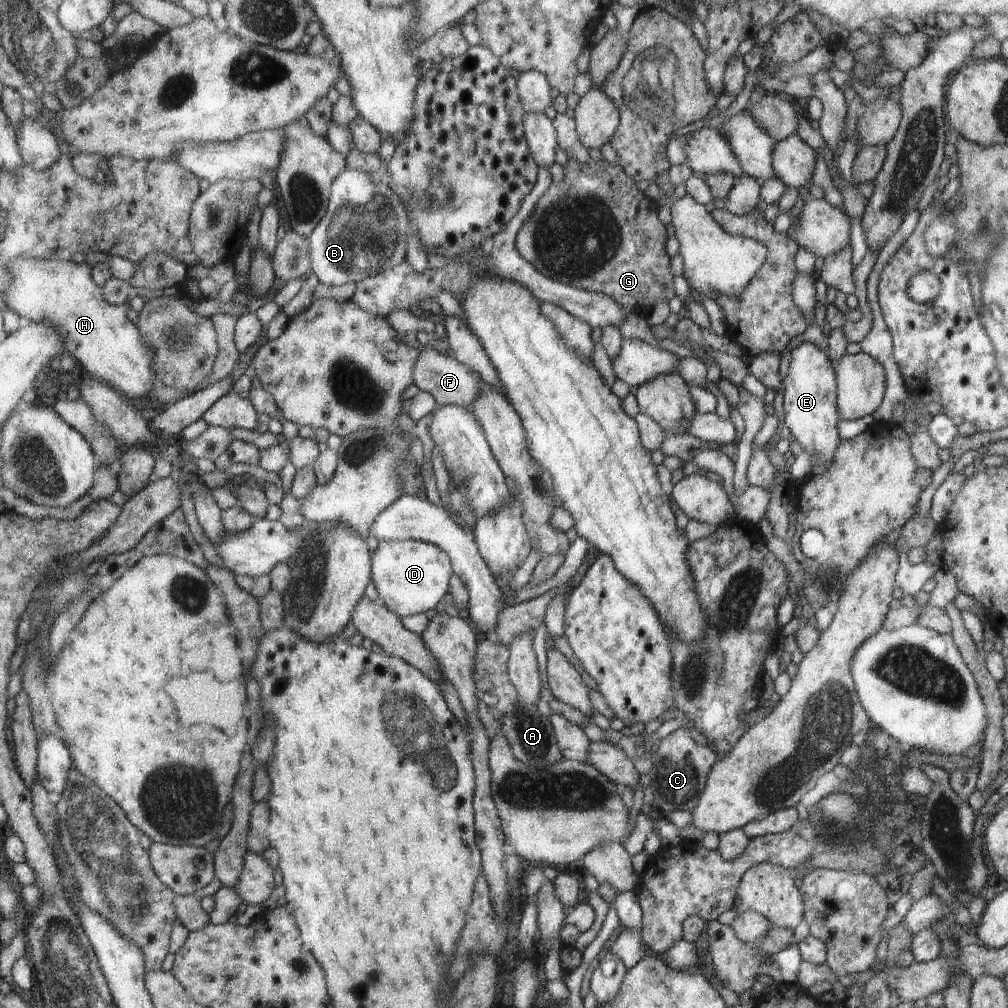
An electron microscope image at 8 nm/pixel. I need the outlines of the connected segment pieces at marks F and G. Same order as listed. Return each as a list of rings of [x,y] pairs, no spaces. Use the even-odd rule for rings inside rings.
[[[424,348],[419,360],[415,362],[415,385],[420,391],[428,391],[442,407],[450,404],[469,407],[474,397],[483,391],[483,384],[477,373],[468,371],[455,357],[450,358],[434,348]]]
[[[574,157],[568,158],[563,166],[563,180],[551,182],[518,231],[515,247],[520,256],[548,278],[577,289],[608,295],[619,307],[630,306],[638,314],[650,310],[658,300],[668,303],[675,295],[674,284],[670,258],[664,252],[666,228],[658,220],[656,206],[638,192],[635,179],[627,175],[619,164],[591,158],[583,163]]]

